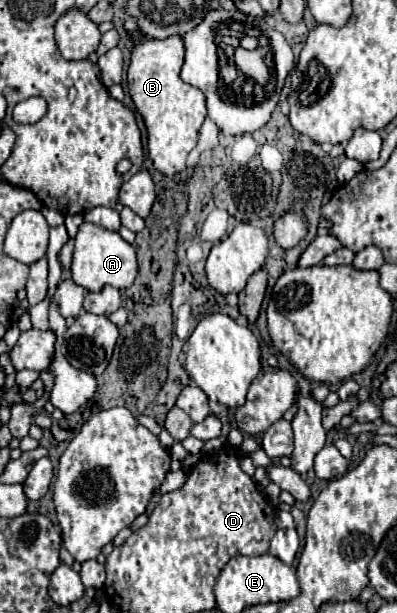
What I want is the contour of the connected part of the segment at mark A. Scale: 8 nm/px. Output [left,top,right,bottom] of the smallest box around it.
[70,221,138,293]

